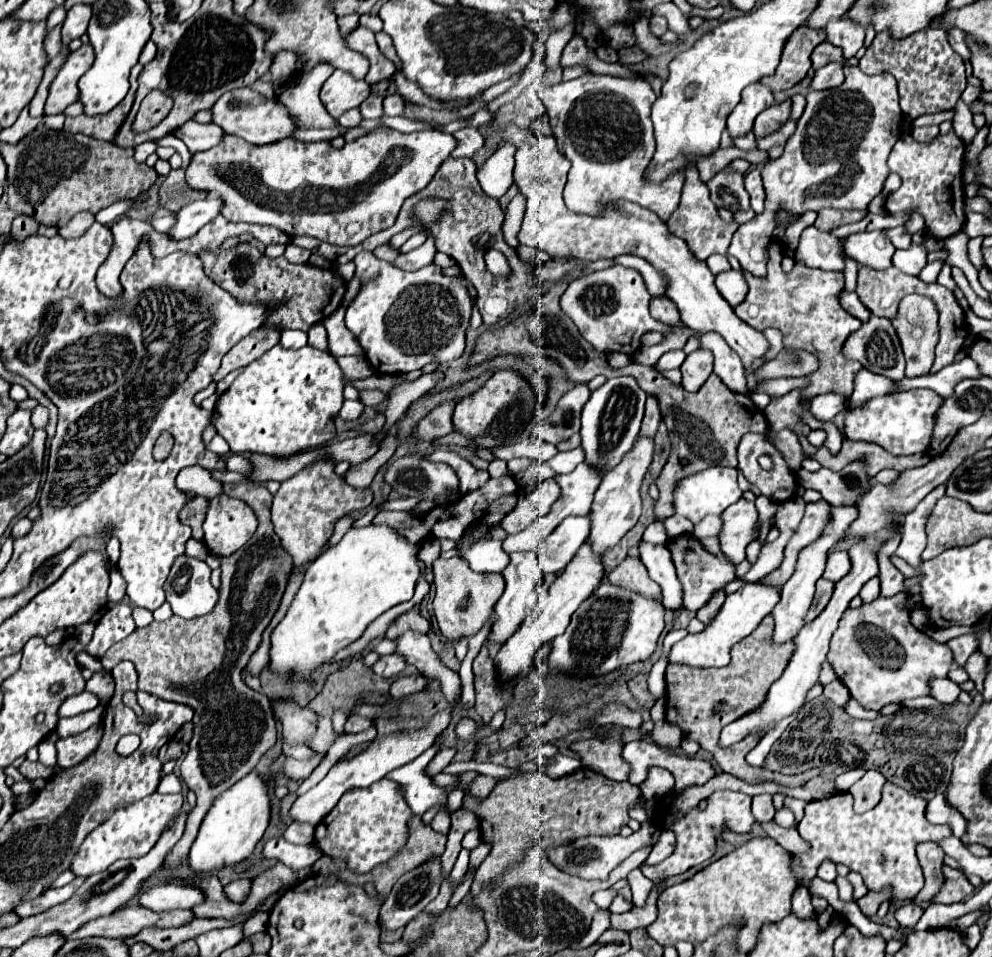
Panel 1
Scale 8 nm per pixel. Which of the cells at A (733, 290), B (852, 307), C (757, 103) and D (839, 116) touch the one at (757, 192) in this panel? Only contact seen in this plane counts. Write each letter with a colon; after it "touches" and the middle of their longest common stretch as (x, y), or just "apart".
A: apart
B: apart
C: apart
D: touches (764, 191)

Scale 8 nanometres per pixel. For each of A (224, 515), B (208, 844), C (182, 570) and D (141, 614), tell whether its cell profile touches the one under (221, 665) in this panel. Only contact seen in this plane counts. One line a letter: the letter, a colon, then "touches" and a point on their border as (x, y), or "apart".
A: touches (254, 532)
B: touches (210, 806)
C: touches (201, 615)
D: touches (145, 625)

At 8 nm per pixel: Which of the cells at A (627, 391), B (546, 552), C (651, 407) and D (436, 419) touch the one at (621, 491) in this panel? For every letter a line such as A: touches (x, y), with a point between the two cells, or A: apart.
A: touches (624, 456)
B: touches (590, 526)
C: touches (646, 435)
D: apart

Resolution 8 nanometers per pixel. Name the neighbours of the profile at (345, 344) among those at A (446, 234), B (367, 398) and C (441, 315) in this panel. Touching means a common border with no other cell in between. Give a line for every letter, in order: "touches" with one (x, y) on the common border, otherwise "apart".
A: apart
B: apart
C: touches (352, 333)

